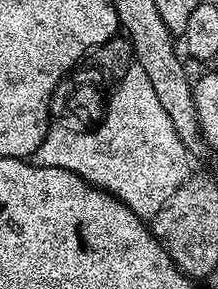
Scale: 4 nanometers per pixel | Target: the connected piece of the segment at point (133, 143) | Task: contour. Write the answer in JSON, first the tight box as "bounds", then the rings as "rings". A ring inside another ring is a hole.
{"bounds":[32,62,192,218],"rings":[[[132,62],[116,86],[118,98],[110,114],[82,132],[46,132],[32,156],[35,166],[64,168],[121,200],[141,218],[153,216],[190,176],[192,159],[176,133],[168,112],[161,107],[152,80]]]}

